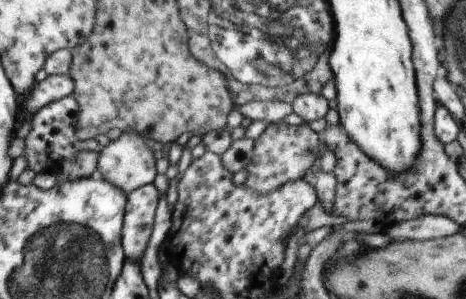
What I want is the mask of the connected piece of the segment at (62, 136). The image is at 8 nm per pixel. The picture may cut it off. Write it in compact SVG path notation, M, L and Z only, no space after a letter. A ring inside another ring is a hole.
M71 95L52 101L30 115L30 130L24 137L24 159L28 169L36 173L53 173L59 170L64 160L70 161L80 152L94 151L97 154L108 145L109 139L104 136L92 137L80 141L76 135L76 100Z

